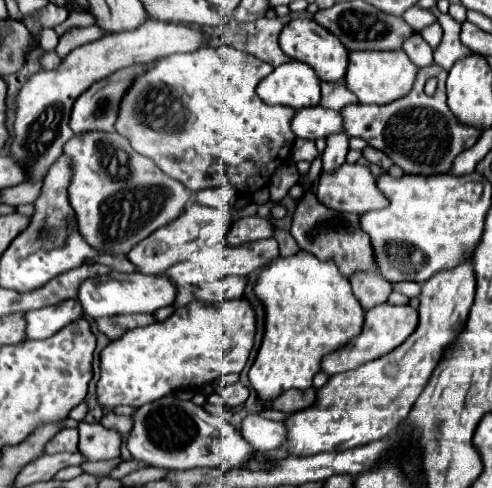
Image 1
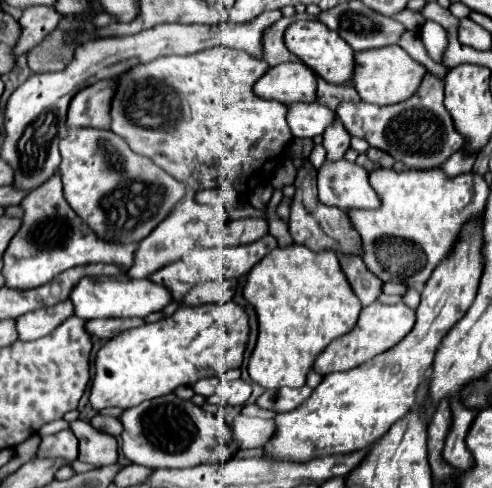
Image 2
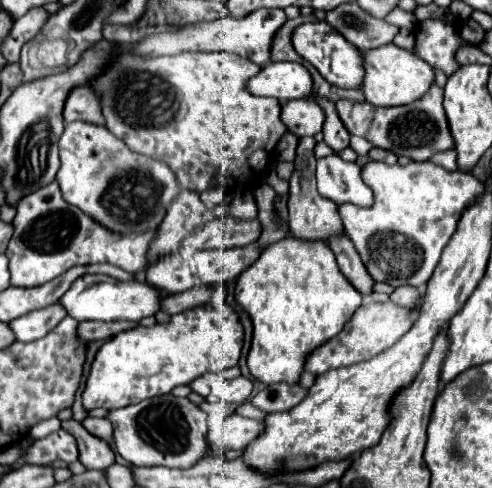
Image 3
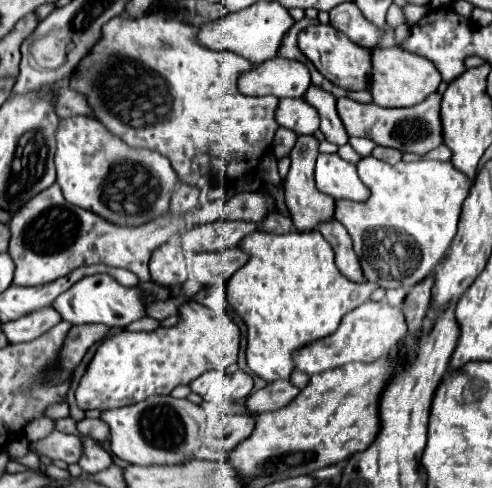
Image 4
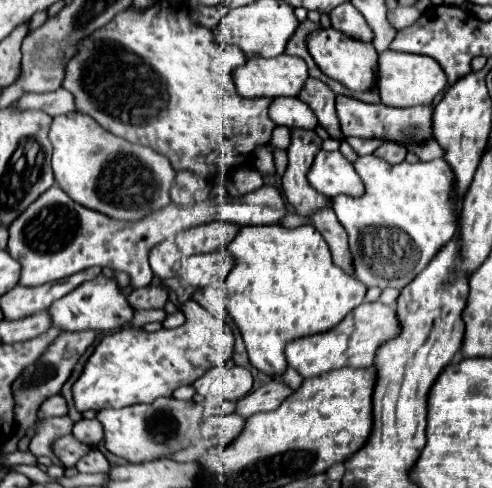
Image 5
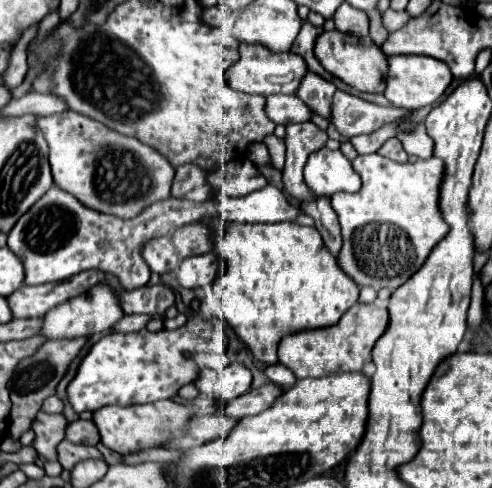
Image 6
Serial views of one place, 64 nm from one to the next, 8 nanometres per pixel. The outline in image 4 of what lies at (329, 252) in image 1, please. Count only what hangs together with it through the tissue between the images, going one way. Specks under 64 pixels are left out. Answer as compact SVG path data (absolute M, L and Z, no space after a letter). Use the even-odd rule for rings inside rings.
M308 134L308 136L298 136L296 146L290 152L290 172L284 180L284 194L286 194L286 206L290 210L290 216L294 220L294 228L298 232L308 232L314 230L322 220L328 220L334 216L334 200L322 192L316 190L314 186L314 164L318 158L318 138Z

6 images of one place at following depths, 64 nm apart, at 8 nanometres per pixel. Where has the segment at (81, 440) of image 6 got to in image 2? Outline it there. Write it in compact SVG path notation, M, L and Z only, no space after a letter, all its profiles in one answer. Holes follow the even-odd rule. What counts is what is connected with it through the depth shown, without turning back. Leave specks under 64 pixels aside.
M94 416L90 420L90 426L100 430L100 432L106 432L110 436L118 436L122 432L122 424L112 416Z

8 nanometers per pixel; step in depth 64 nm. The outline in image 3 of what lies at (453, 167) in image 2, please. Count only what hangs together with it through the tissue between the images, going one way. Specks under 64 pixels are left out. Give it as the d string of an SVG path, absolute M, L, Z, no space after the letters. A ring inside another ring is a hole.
M450 150L450 152L440 152L436 156L432 156L432 160L440 166L444 166L446 170L456 170L456 152Z

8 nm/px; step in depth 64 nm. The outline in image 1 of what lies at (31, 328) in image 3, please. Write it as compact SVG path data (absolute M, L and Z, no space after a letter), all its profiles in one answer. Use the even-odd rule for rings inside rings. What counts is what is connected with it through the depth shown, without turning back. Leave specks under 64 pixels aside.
M64 300L56 306L26 312L24 318L26 318L26 338L40 340L40 338L50 338L68 322L82 318L82 308L76 300Z

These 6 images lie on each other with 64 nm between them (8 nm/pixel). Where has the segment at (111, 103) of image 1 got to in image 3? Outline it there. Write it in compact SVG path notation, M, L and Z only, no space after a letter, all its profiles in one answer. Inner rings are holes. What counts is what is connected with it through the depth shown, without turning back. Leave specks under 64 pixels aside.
M78 86L72 88L66 104L64 104L64 120L74 122L74 120L86 120L92 124L104 124L102 112L100 112L100 100L88 86Z

